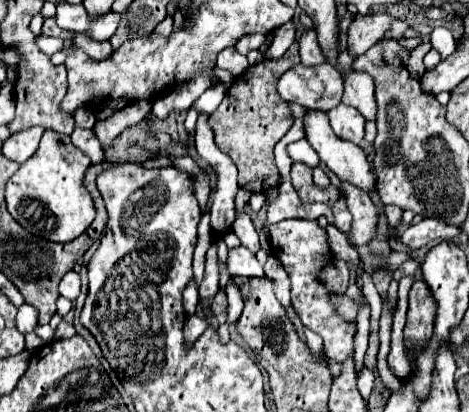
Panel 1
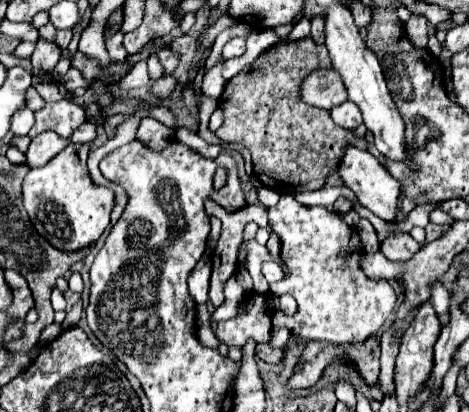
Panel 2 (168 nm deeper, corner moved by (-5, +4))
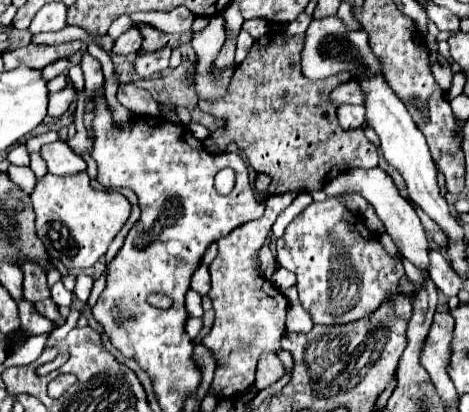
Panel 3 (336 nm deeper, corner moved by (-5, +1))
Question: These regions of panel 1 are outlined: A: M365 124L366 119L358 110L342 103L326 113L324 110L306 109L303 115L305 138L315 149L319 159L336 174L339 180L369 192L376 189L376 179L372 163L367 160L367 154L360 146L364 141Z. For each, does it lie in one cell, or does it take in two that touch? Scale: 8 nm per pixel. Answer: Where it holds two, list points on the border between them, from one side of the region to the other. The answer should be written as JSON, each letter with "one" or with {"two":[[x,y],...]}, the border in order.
{"A":{"two":[[326,112],[332,131],[342,139],[359,145]]}}

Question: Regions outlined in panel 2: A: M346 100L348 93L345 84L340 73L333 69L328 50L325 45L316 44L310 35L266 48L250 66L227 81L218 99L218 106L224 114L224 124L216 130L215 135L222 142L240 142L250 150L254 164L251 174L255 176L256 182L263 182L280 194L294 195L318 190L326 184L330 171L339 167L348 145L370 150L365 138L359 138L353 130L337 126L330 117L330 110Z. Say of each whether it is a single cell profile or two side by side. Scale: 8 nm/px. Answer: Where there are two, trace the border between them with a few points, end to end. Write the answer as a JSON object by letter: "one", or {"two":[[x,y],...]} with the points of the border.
{"A":{"two":[[332,69],[316,68],[301,82],[299,90],[300,97],[306,103],[329,111]]}}

